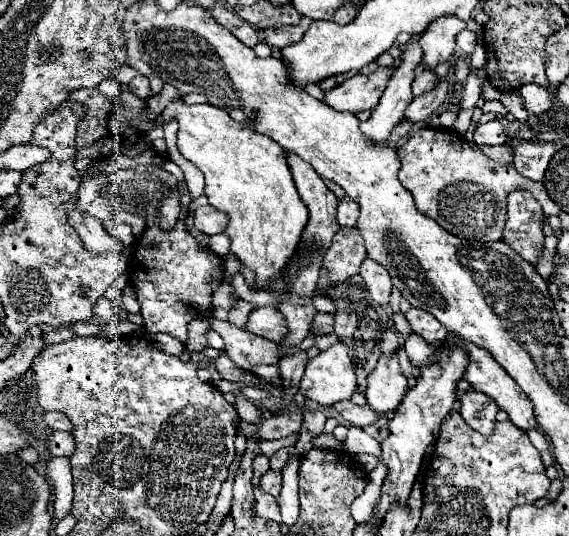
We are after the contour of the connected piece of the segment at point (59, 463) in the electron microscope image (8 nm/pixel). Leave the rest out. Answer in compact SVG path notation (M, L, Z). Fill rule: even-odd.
M50 458L44 462L46 466L46 478L54 490L54 516L62 520L64 516L70 514L72 506L72 474L70 474L70 460L68 458Z

